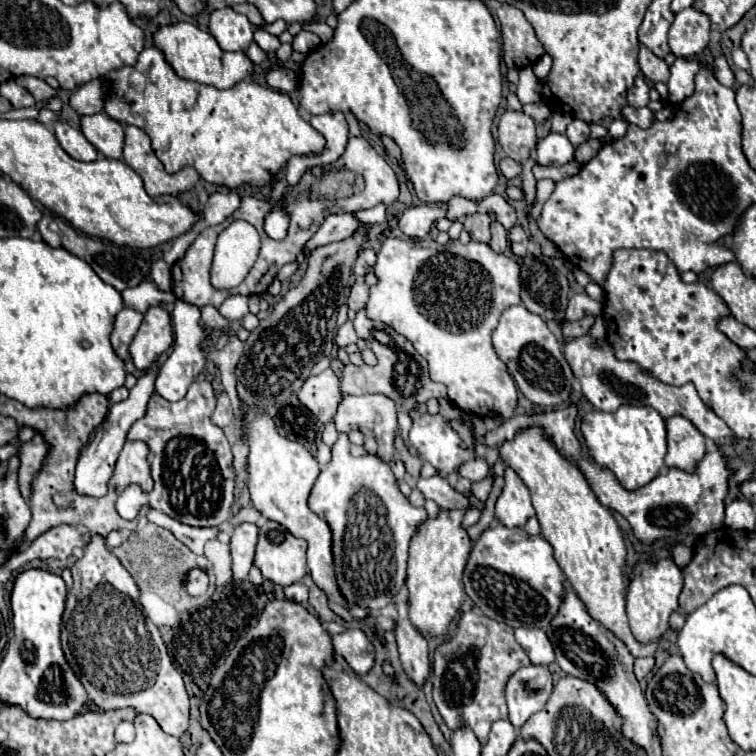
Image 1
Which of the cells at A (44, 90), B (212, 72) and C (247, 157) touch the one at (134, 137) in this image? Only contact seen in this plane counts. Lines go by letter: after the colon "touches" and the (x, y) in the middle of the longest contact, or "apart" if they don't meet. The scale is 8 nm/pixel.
A: apart
B: apart
C: touches (157, 156)

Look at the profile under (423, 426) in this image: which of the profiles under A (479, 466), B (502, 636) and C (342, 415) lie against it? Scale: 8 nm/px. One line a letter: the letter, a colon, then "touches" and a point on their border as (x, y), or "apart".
A: touches (463, 461)
B: apart
C: touches (395, 444)

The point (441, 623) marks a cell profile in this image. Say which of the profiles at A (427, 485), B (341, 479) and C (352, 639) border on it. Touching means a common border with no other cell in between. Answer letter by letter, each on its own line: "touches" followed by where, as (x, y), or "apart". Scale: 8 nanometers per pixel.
A: touches (452, 509)
B: touches (408, 550)
C: apart

